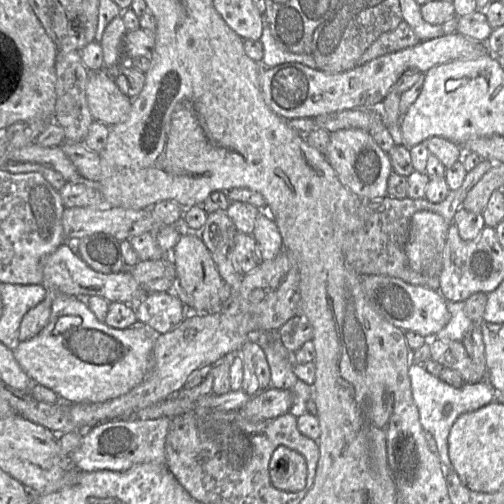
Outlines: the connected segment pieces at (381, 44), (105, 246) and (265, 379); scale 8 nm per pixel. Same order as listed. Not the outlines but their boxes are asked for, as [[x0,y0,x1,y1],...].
[[356,20,420,66],[72,234,125,274],[239,340,271,398]]

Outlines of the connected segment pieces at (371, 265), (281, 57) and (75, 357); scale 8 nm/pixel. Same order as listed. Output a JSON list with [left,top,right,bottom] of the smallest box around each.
[[342,160,494,290],[259,13,317,69],[13,295,156,403]]

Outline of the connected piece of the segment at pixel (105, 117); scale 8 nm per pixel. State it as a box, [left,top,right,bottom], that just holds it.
[86,69,132,126]

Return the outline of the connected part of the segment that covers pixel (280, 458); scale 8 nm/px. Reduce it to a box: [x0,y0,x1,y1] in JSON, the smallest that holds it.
[269,446,307,492]

